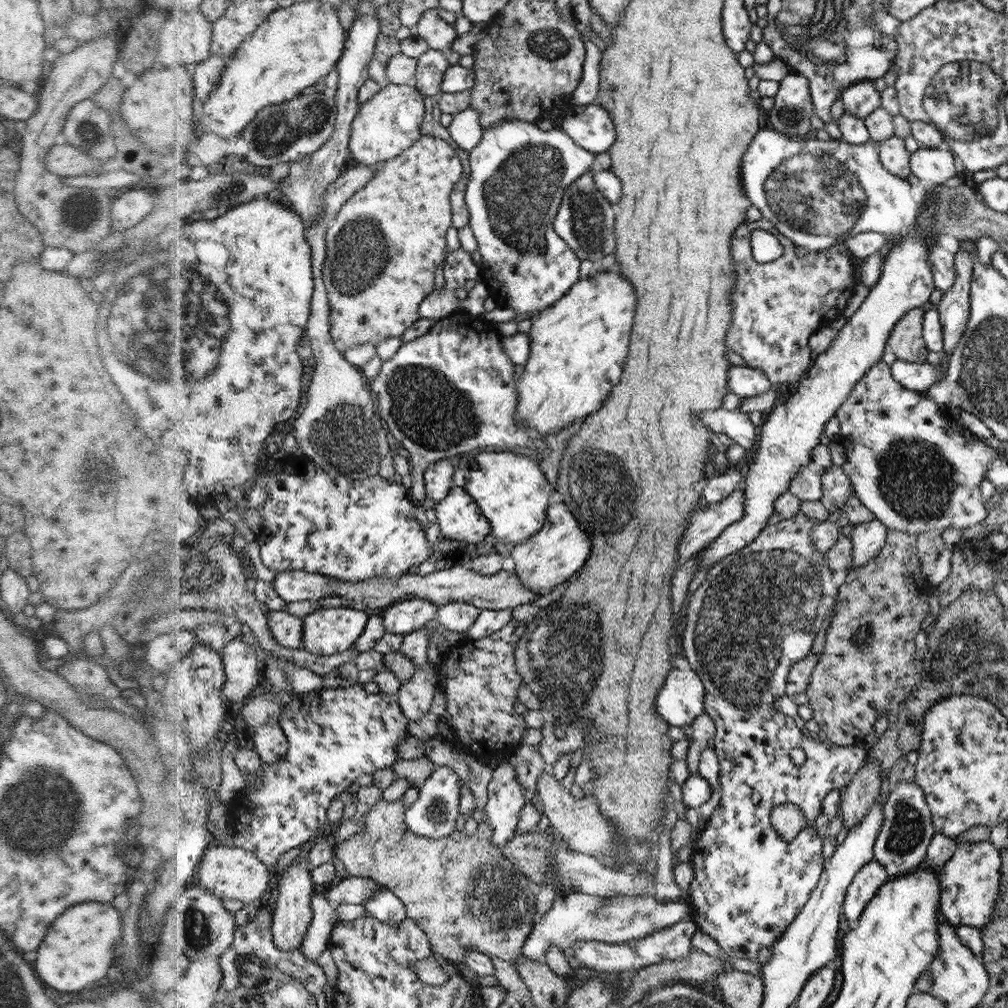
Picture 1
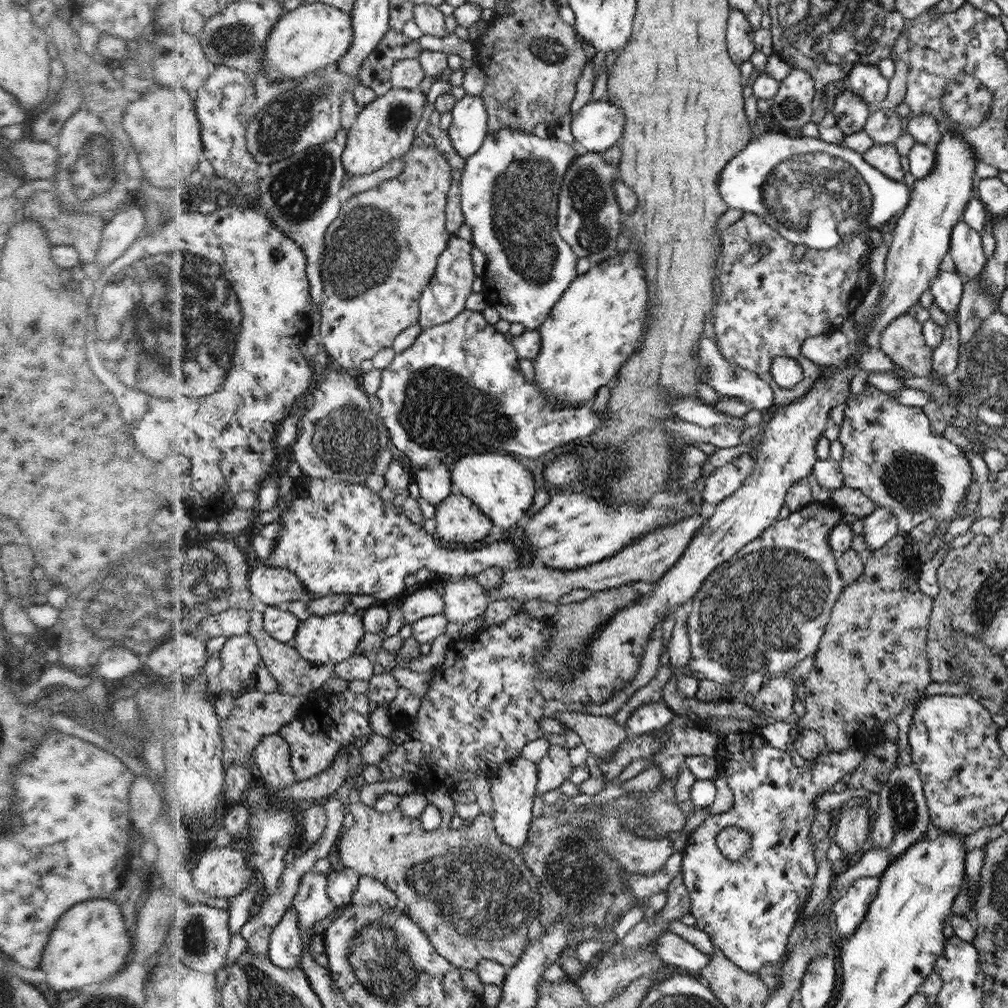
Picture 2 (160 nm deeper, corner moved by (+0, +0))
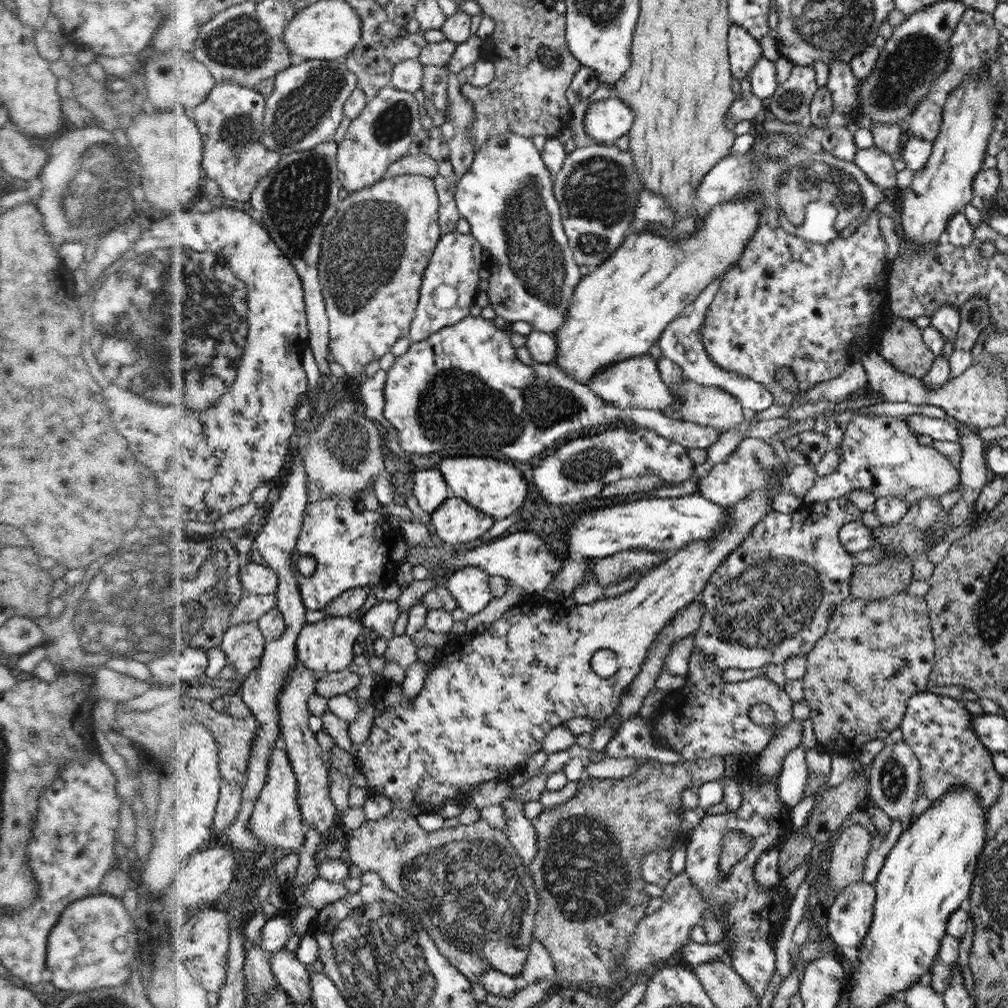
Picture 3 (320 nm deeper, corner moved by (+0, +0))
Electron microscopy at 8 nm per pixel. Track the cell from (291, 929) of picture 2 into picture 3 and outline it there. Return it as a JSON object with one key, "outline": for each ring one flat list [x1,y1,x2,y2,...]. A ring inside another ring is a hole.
{"outline":[[283,948,280,952,272,954,271,963,274,974,279,980,279,986,287,989,292,1002,300,1007,306,1007,313,1001,310,966,298,958,297,951,294,953]]}

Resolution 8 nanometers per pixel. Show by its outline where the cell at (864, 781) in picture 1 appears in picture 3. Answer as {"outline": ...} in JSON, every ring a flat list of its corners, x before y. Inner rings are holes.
{"outline":[[853,824,837,833,828,858,828,885,836,896,848,885,863,881,872,847,872,836,862,824]]}

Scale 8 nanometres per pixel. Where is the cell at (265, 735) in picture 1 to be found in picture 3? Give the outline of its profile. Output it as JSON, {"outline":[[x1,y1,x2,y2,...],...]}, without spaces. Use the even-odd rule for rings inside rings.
{"outline":[[281,735,275,753,271,758,271,769,267,785,258,799,256,810,249,822,251,831,269,848,289,848,301,854,305,845,309,827,304,822,300,802,300,783,291,755,287,749,287,740]]}

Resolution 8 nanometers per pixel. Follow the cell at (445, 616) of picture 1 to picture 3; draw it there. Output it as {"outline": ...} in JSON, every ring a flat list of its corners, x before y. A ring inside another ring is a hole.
{"outline":[[470,565,452,572,443,585,452,593,458,607,471,616,495,602,489,589,489,577,483,568]]}

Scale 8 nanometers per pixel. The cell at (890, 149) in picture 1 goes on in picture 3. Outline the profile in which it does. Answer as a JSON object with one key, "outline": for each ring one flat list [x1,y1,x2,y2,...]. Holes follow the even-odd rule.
{"outline":[[878,147,857,149,854,163,859,165,880,189,890,193,897,189,896,169,890,154]]}

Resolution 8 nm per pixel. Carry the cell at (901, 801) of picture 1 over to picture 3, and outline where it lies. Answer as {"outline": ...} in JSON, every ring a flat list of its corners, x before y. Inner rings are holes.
{"outline":[[904,739,896,743,886,740,886,743,867,767,870,780,867,803,884,810,892,820,900,819,906,828,918,816,914,808,921,780,920,763]]}

